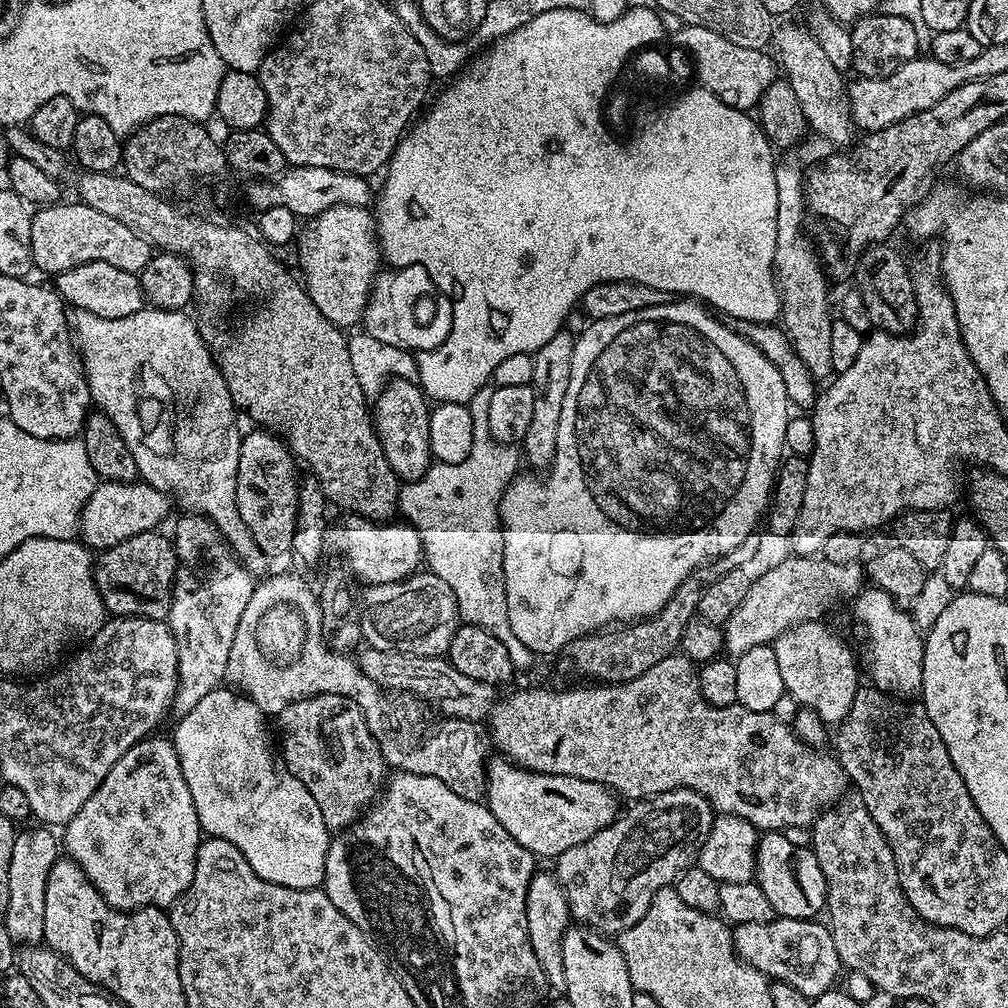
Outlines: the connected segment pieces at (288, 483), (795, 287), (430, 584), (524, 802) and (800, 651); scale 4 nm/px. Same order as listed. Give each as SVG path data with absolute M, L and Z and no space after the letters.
M252 430L240 441L238 454L238 478L236 479L236 501L238 514L246 522L246 530L258 542L258 546L270 558L285 552L291 553L294 542L296 512L300 508L301 481L296 481L298 461L292 449L280 436L271 430Z
M777 163L774 186L778 186L778 218L772 277L780 291L779 319L782 321L784 333L788 335L788 341L792 343L792 348L798 354L798 358L802 358L802 366L810 370L810 374L817 382L824 382L834 372L830 358L830 336L834 316L833 313L828 313L829 281L820 263L817 249L806 231L802 168L796 164Z
M421 570L415 576L409 576L407 580L389 584L369 584L363 591L364 597L358 600L358 623L363 643L367 647L401 652L402 655L443 657L447 653L458 627L458 613L454 594L450 586L442 582L442 578L438 578L433 572Z
M489 759L486 764L488 809L506 826L506 834L537 858L561 856L570 846L594 838L598 830L610 826L618 815L617 797L601 784L582 778L529 772L526 768L517 768L510 760L495 759Z
M805 620L786 630L772 645L778 658L785 693L797 700L801 709L808 709L827 726L839 726L850 714L862 676L856 673L856 660L847 646L827 628L824 622Z

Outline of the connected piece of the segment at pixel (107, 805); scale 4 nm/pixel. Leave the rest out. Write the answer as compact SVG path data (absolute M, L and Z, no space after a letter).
M142 739L133 748L126 750L126 754L122 754L122 758L118 758L118 762L114 762L110 774L106 774L106 778L100 783L98 790L94 790L94 794L90 794L90 798L86 798L82 810L78 810L78 814L74 814L72 821L63 829L64 836L62 832L63 851L84 871L84 877L98 890L101 898L111 908L117 908L120 912L132 912L136 908L167 909L169 906L175 905L190 886L196 869L196 855L202 839L202 829L198 822L198 814L194 810L194 798L190 798L190 786L186 786L186 778L182 778L182 766L176 753L175 743L171 739L156 739Z

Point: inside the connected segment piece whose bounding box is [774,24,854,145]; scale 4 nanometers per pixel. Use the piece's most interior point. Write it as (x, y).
(819, 88)

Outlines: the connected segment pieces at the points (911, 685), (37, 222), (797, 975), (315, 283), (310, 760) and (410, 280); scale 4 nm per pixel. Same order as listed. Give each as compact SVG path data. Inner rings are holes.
M868 586L855 597L852 612L864 631L864 652L868 655L868 676L880 691L897 698L921 695L924 665L924 636L911 615L897 606L890 596L875 586Z
M57 202L33 211L30 226L30 250L32 263L37 269L55 274L65 272L86 262L110 262L118 270L139 273L152 261L154 249L130 226L108 217L98 210L79 202Z
M781 916L770 922L746 922L732 928L732 945L736 947L736 955L754 966L769 981L785 980L794 990L802 990L802 994L815 998L826 990L830 990L837 983L836 975L842 972L842 965L838 958L838 949L834 947L831 930L815 919L799 920Z
M339 204L322 210L305 224L308 225L298 232L303 287L331 324L341 330L355 329L361 323L372 285L382 268L382 249L373 213L368 208Z
M318 694L288 704L285 710L277 713L276 720L278 720L282 740L281 744L279 740L278 748L285 771L298 778L310 792L328 828L343 830L349 824L355 823L361 812L371 805L381 793L388 770L377 740L373 738L372 731L366 726L358 706L352 700L339 695Z
M410 262L401 270L404 276L392 280L392 296L388 296L388 304L396 312L396 328L400 328L400 336L408 344L420 344L415 356L433 356L452 341L452 332L456 332L456 296L448 288L440 288L440 280L428 272L428 264Z

